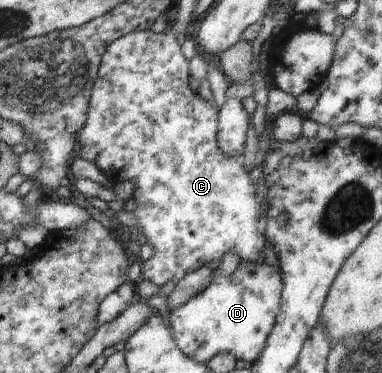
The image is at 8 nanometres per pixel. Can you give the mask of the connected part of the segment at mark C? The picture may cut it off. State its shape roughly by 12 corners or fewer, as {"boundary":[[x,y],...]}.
{"boundary":[[172,31],[103,53],[74,155],[162,286],[267,246]]}

